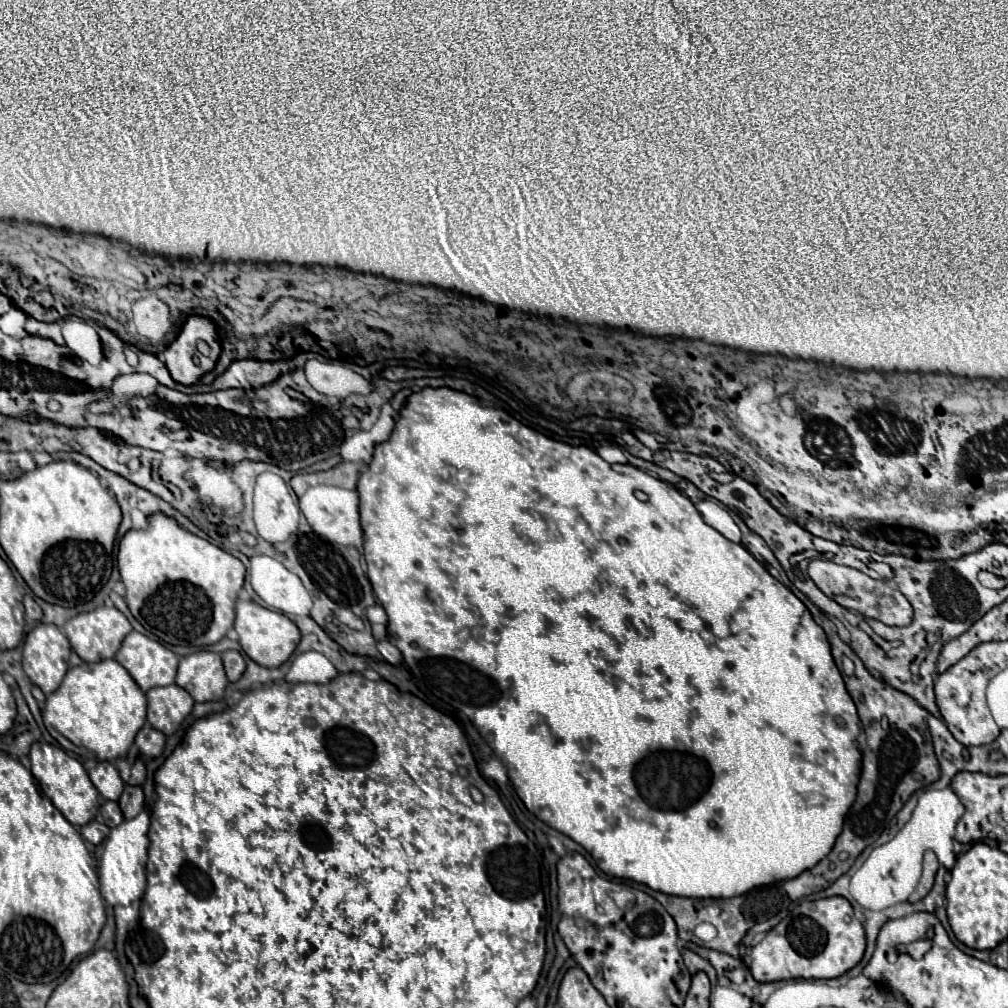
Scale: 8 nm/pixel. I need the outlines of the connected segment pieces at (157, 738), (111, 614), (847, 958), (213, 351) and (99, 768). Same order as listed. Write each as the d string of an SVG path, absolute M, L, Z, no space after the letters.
M145 724L135 736L135 746L137 746L139 754L159 756L165 746L165 734L155 730L151 724Z
M99 606L91 612L83 612L73 616L65 626L63 626L63 634L69 638L71 648L79 654L81 660L85 662L99 662L105 658L113 658L115 652L119 650L123 638L131 632L131 624L129 620L115 608L115 606Z
M831 896L821 900L805 900L797 904L785 920L781 920L773 930L765 934L765 938L753 946L751 950L751 974L759 982L775 982L789 978L837 978L859 964L865 952L865 930L861 922L853 914L853 906L843 896Z
M189 316L179 332L179 336L161 354L171 378L179 384L195 384L203 374L213 370L217 358L221 356L221 344L217 340L219 332L213 320L203 316Z
M109 760L99 762L95 768L91 768L89 776L91 776L91 782L101 792L103 798L119 800L119 796L123 792L123 780L121 780L117 768Z

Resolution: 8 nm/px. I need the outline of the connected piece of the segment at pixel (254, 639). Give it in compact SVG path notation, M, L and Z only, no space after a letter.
M237 600L237 616L235 616L235 630L239 634L239 644L243 652L261 666L277 668L281 666L295 650L297 642L301 640L301 632L295 622L291 622L285 614L273 612L255 604L253 600Z

